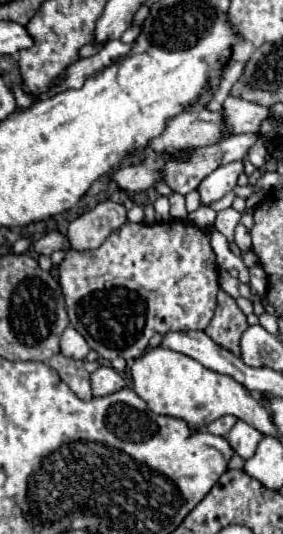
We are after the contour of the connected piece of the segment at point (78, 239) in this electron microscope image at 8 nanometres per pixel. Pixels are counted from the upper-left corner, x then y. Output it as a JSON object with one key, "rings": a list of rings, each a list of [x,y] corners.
{"rings":[[[106,199],[98,203],[94,209],[82,213],[68,225],[68,241],[76,251],[98,249],[106,237],[116,231],[122,223],[126,223],[126,207]]]}

